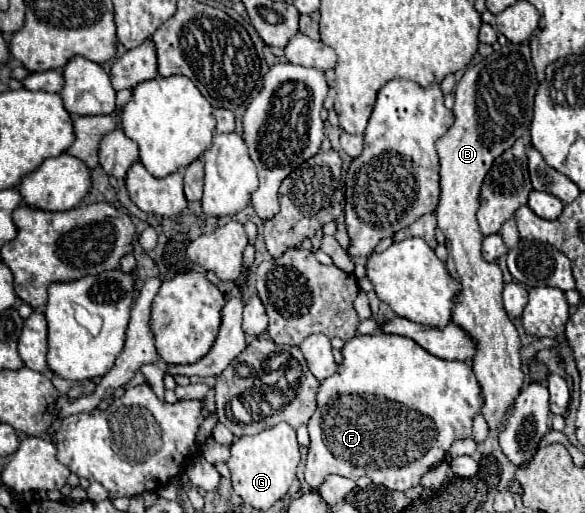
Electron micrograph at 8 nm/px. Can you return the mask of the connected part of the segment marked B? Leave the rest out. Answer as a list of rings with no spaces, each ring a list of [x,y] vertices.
[[[529,42],[499,48],[491,58],[483,58],[467,68],[457,82],[453,106],[455,122],[437,142],[441,160],[441,198],[435,216],[437,226],[447,238],[447,270],[461,284],[461,292],[455,298],[453,322],[477,344],[471,368],[483,390],[485,406],[481,414],[491,430],[499,430],[505,422],[505,416],[519,396],[525,374],[521,370],[521,338],[501,300],[503,274],[495,262],[487,262],[481,256],[483,234],[479,234],[475,212],[479,208],[479,186],[493,160],[519,140],[525,130],[529,132],[537,86]]]

